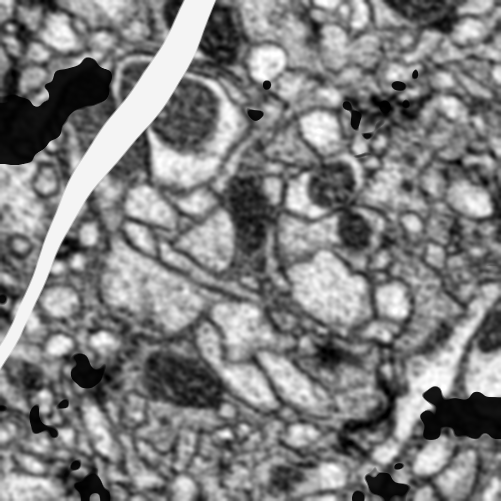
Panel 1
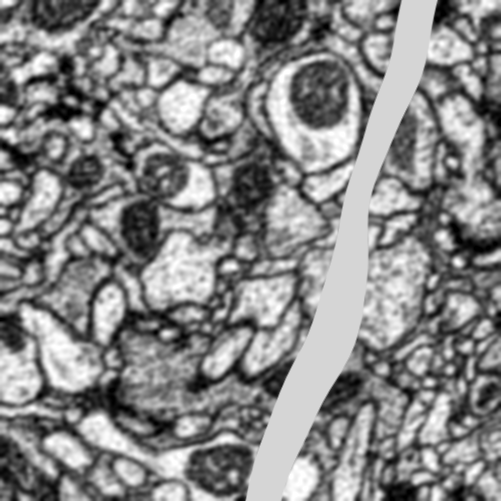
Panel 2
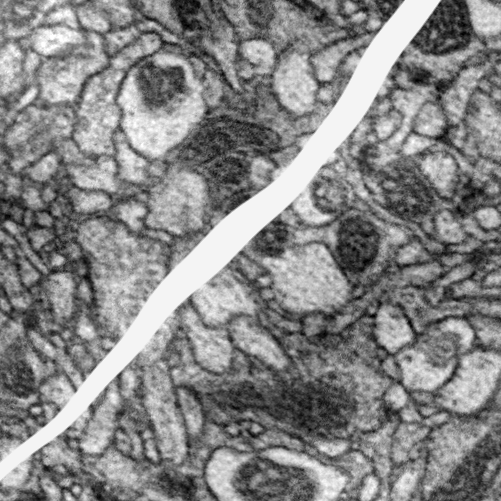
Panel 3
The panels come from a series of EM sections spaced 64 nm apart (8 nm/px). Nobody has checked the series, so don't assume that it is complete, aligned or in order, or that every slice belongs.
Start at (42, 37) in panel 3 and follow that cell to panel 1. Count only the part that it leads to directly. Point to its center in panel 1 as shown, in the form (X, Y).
(56, 33)

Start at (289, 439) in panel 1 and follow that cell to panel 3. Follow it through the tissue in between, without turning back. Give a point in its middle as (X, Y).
(334, 449)

